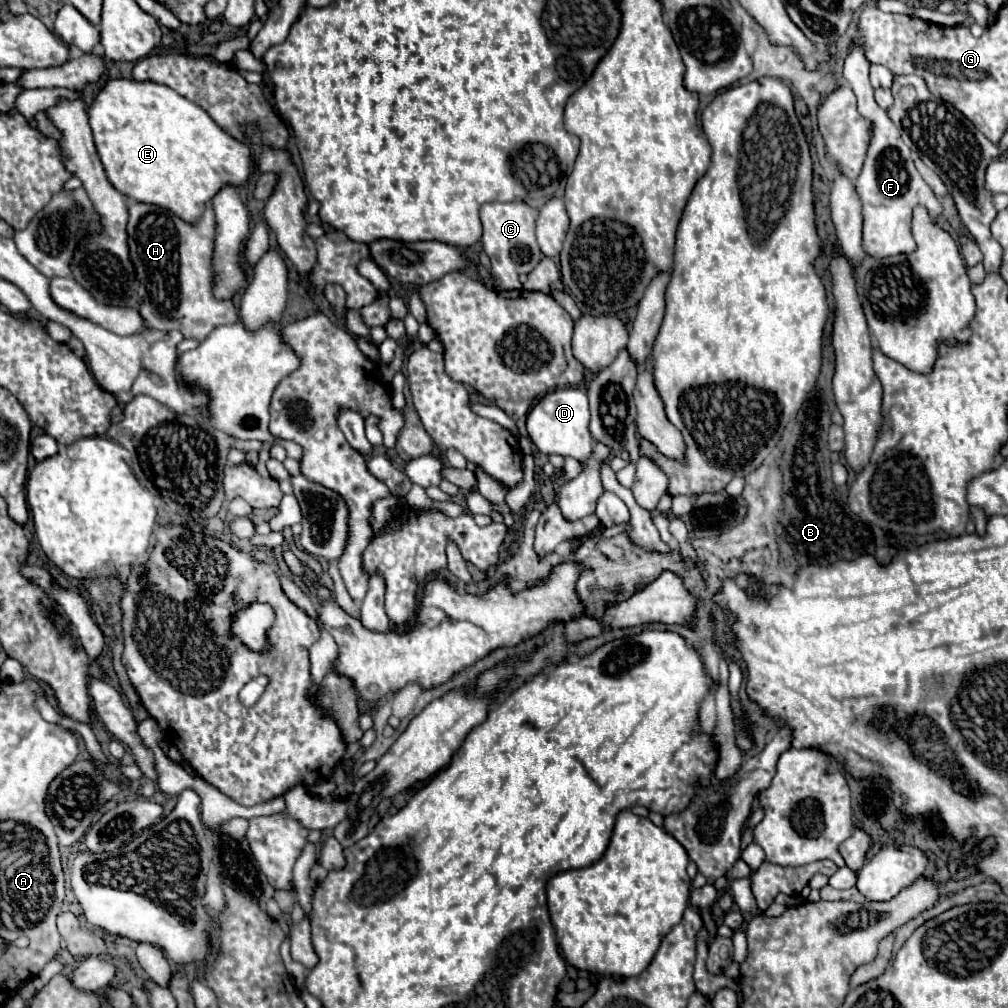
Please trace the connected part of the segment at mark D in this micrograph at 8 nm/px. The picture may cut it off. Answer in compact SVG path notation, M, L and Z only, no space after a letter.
M568 387L568 389L552 391L546 397L542 397L530 411L526 419L526 429L528 429L530 439L538 447L538 451L542 451L544 455L550 455L550 453L558 453L562 457L570 455L578 459L580 463L584 463L594 443L588 423L590 423L590 413L588 413L586 393L578 387Z

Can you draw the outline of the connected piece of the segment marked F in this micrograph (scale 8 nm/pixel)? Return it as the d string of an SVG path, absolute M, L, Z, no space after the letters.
M856 43L846 55L844 79L858 97L858 113L864 115L864 119L868 119L872 125L872 141L868 145L862 173L858 175L854 187L862 201L862 215L864 215L862 245L870 257L884 259L898 253L912 253L916 249L916 243L910 233L910 219L912 219L914 205L928 207L928 211L938 223L942 223L944 217L942 217L940 201L916 171L914 161L910 157L910 149L904 145L896 125L890 121L886 111L876 105L874 91L868 79L868 67L870 63L864 57L862 47Z

